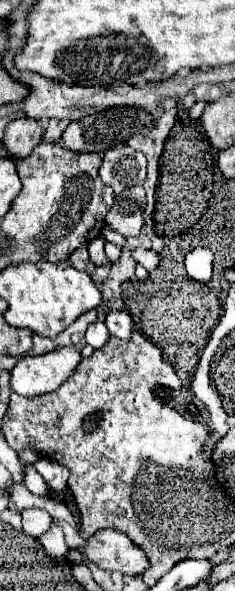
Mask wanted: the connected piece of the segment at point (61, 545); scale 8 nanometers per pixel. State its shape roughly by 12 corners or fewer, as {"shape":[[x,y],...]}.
{"shape":[[55,524],[37,542],[47,554],[67,554],[63,530]]}

